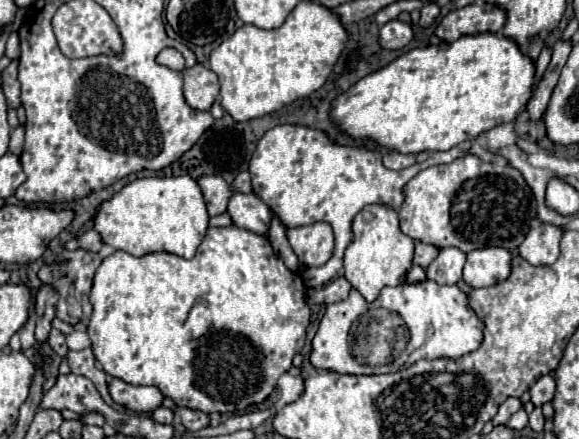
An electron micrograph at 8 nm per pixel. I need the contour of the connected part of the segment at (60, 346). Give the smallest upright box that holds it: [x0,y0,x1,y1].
[47,329,69,357]

